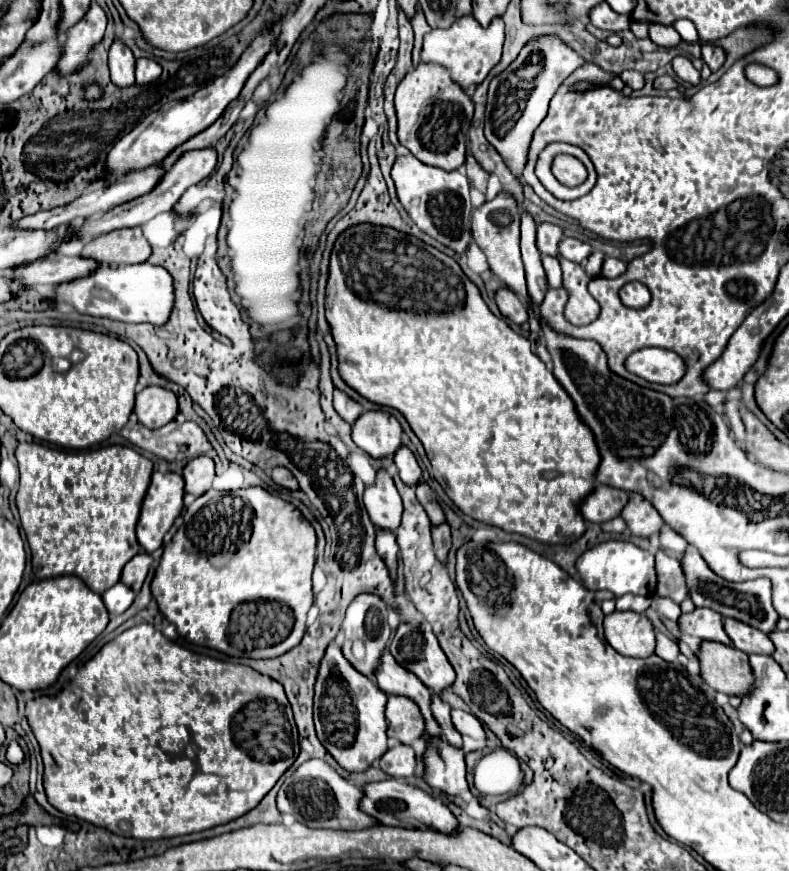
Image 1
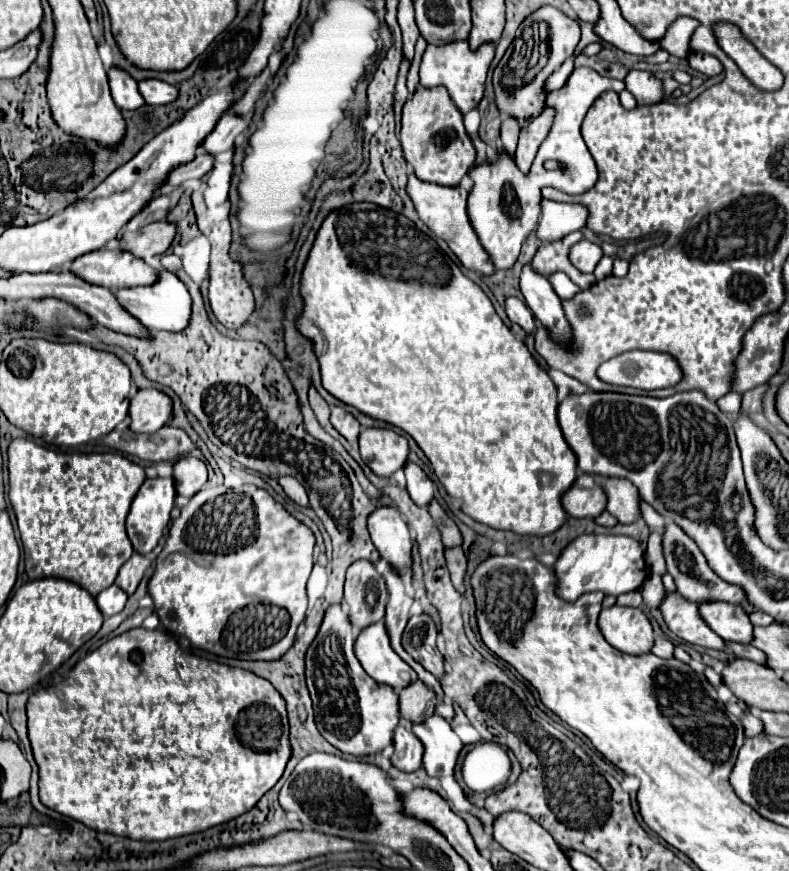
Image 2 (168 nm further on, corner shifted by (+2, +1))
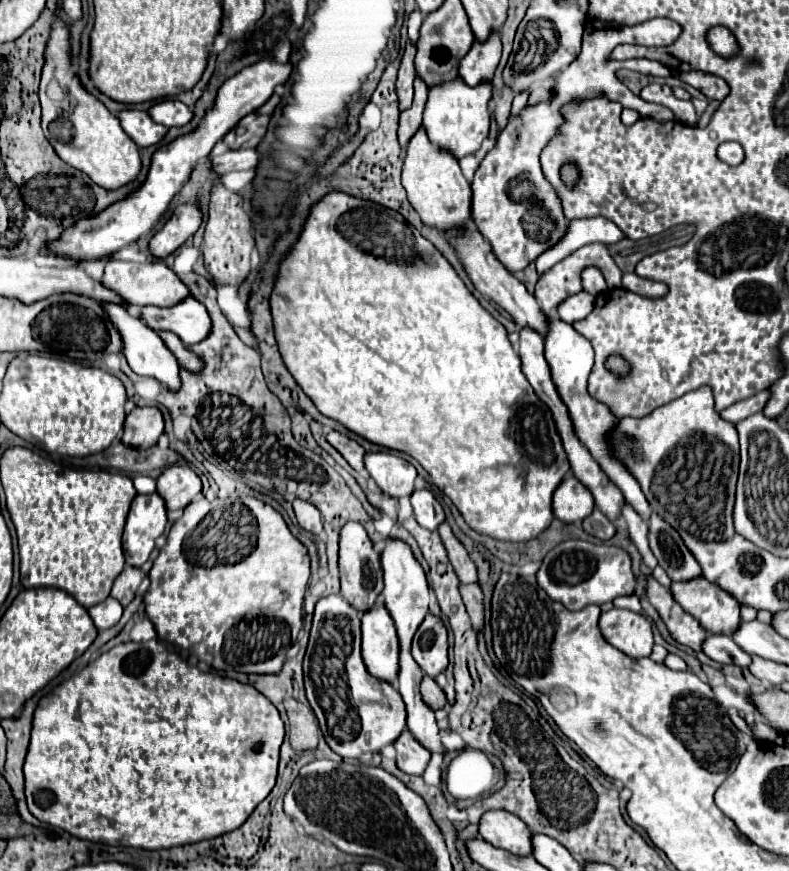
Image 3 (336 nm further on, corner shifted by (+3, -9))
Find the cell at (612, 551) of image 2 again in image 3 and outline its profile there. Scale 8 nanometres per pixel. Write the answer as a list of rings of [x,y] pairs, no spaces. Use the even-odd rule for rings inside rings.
[[[567,540],[547,552],[537,572],[537,584],[567,610],[581,610],[589,604],[601,606],[617,596],[635,592],[635,576],[631,570],[631,558],[625,550],[605,544],[591,544],[585,540]]]

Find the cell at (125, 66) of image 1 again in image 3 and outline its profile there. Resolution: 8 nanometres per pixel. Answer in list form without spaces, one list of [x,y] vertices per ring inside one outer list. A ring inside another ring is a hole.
[[[123,110],[123,112],[119,112],[119,122],[121,122],[121,128],[125,130],[125,134],[139,148],[155,146],[167,134],[167,128],[157,124],[157,122],[153,122],[149,118],[149,114],[143,112],[143,110]]]

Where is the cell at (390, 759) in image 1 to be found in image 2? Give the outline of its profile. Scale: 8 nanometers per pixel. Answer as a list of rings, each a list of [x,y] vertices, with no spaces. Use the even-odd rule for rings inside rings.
[[[398,724],[394,730],[394,754],[390,756],[392,766],[402,772],[418,770],[422,764],[422,750],[422,742],[418,742],[408,728]]]

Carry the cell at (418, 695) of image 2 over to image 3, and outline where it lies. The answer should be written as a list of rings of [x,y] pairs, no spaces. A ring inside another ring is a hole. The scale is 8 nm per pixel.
[[[427,674],[423,676],[423,682],[421,682],[421,694],[423,694],[423,700],[427,706],[431,706],[433,710],[439,710],[439,708],[445,708],[447,706],[447,696],[445,692],[437,686],[437,682],[433,678],[429,678]]]

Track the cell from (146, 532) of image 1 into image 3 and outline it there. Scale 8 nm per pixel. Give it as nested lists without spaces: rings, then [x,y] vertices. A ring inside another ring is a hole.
[[[139,494],[131,502],[123,532],[123,552],[129,566],[141,566],[147,562],[155,548],[155,540],[163,534],[167,524],[167,510],[163,498],[157,494]]]

